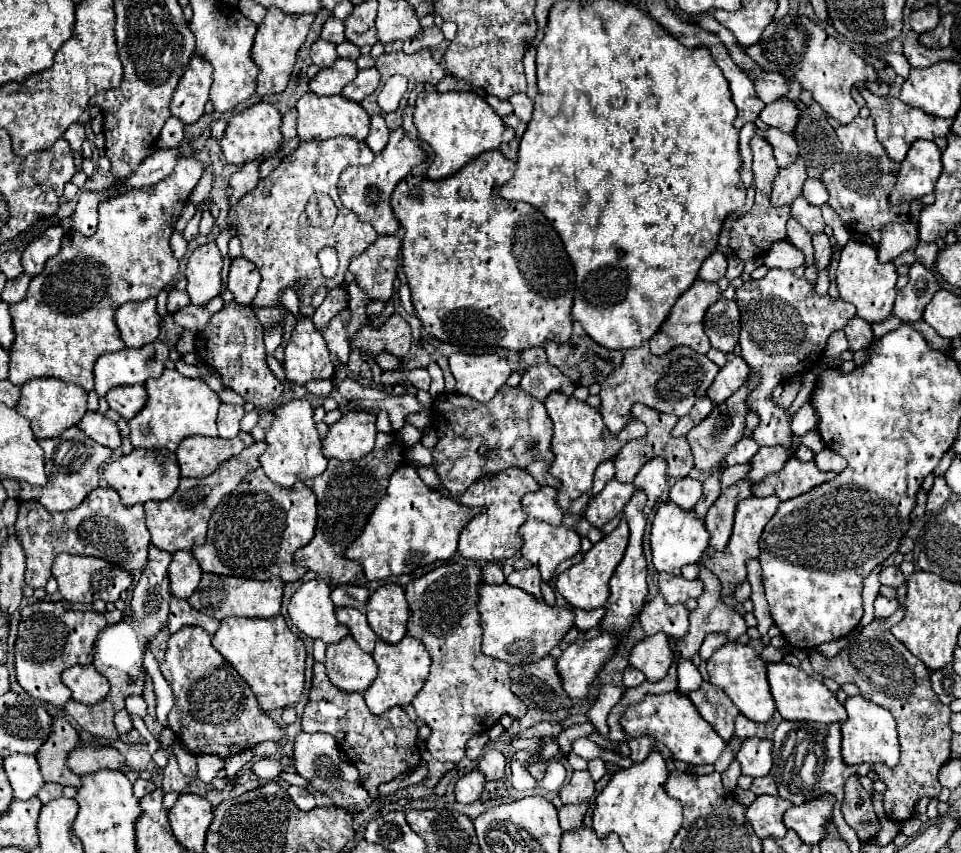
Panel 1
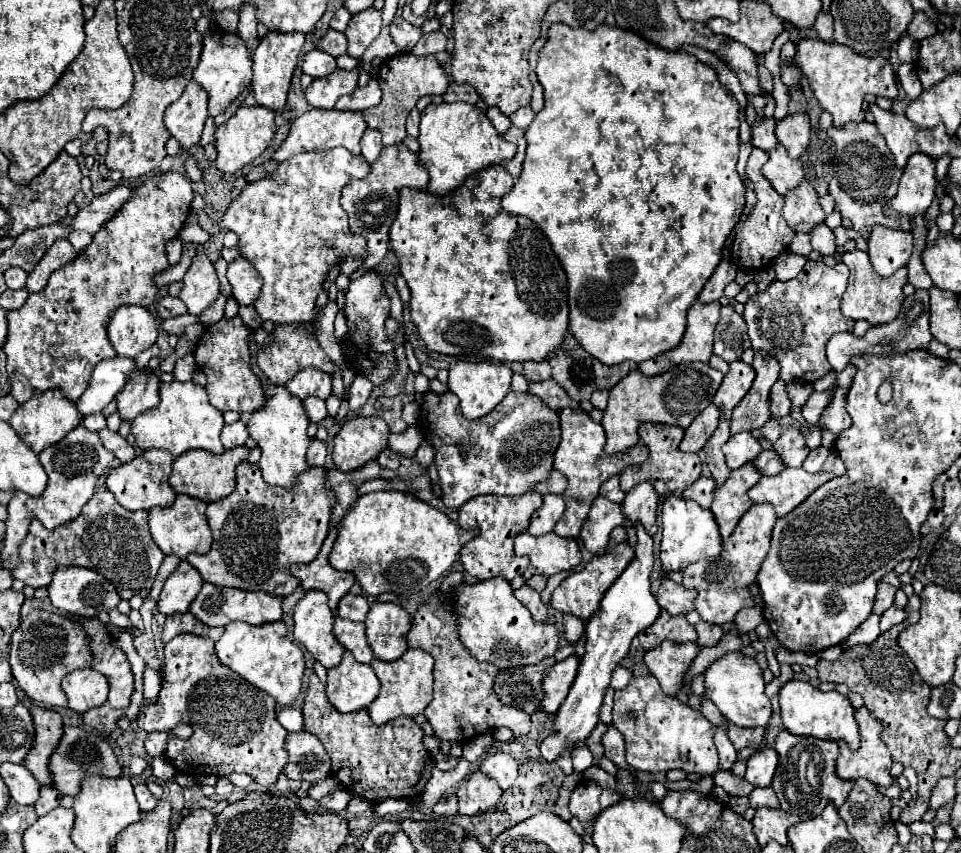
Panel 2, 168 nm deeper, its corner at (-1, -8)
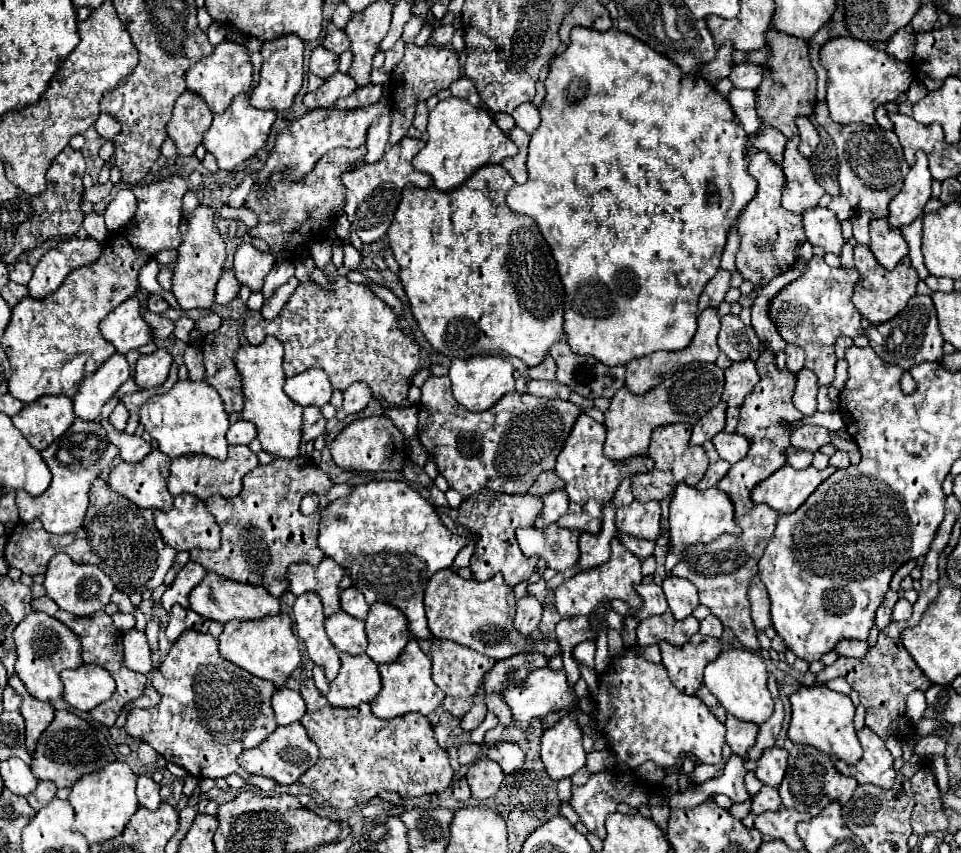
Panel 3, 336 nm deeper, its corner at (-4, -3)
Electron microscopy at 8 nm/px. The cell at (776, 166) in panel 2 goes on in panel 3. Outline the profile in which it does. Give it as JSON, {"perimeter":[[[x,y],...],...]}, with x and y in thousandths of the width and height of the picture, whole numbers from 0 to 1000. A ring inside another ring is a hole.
{"perimeter":[[[791,148],[791,157],[785,162],[783,171],[789,176],[795,176],[803,183],[805,190],[814,190],[814,181],[816,181],[816,171],[818,171],[818,162],[814,155],[810,155],[803,148]]]}

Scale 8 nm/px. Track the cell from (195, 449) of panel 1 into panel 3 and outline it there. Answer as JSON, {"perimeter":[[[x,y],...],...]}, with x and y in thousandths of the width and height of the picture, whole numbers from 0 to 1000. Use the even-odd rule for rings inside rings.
{"perimeter":[[[239,523],[237,537],[233,542],[216,537],[216,535],[189,535],[189,537],[181,537],[179,546],[177,546],[175,577],[179,577],[179,581],[200,579],[200,581],[206,581],[210,589],[214,589],[223,579],[229,579],[233,584],[243,584],[243,581],[250,579],[252,560],[258,553],[262,553],[268,544],[271,544],[268,535],[258,523]]]}

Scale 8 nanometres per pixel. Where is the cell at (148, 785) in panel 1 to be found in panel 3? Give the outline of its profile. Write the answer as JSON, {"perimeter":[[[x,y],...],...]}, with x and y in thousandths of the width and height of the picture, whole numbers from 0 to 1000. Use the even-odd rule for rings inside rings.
{"perimeter":[[[144,910],[142,933],[144,933],[146,945],[154,950],[162,950],[166,943],[166,921],[156,910]]]}

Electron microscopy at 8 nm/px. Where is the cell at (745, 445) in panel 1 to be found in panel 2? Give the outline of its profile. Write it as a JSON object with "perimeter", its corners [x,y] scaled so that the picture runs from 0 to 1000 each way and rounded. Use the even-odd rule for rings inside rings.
{"perimeter":[[[777,505],[763,510],[752,522],[752,531],[754,531],[754,540],[757,540],[759,550],[769,550],[771,545],[784,540],[792,529],[794,526],[788,522],[788,515]]]}

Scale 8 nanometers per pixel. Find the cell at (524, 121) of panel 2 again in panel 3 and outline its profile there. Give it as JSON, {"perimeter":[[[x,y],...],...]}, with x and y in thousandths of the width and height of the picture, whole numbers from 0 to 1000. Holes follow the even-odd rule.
{"perimeter":[[[547,120],[547,122],[541,122],[535,131],[533,131],[533,138],[537,141],[537,148],[541,148],[545,155],[554,157],[560,148],[562,148],[562,134],[560,134],[560,127],[554,122],[554,120]]]}

